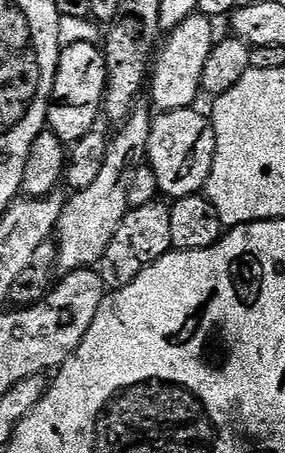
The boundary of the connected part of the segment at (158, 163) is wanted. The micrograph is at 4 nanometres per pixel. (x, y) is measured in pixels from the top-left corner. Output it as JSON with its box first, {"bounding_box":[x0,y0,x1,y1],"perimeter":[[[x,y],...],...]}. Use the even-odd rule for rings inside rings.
{"bounding_box":[147,107,216,200],"perimeter":[[[195,107],[159,113],[153,119],[148,143],[147,167],[154,170],[161,193],[172,200],[197,195],[207,185],[216,153],[216,135],[211,119]]]}

